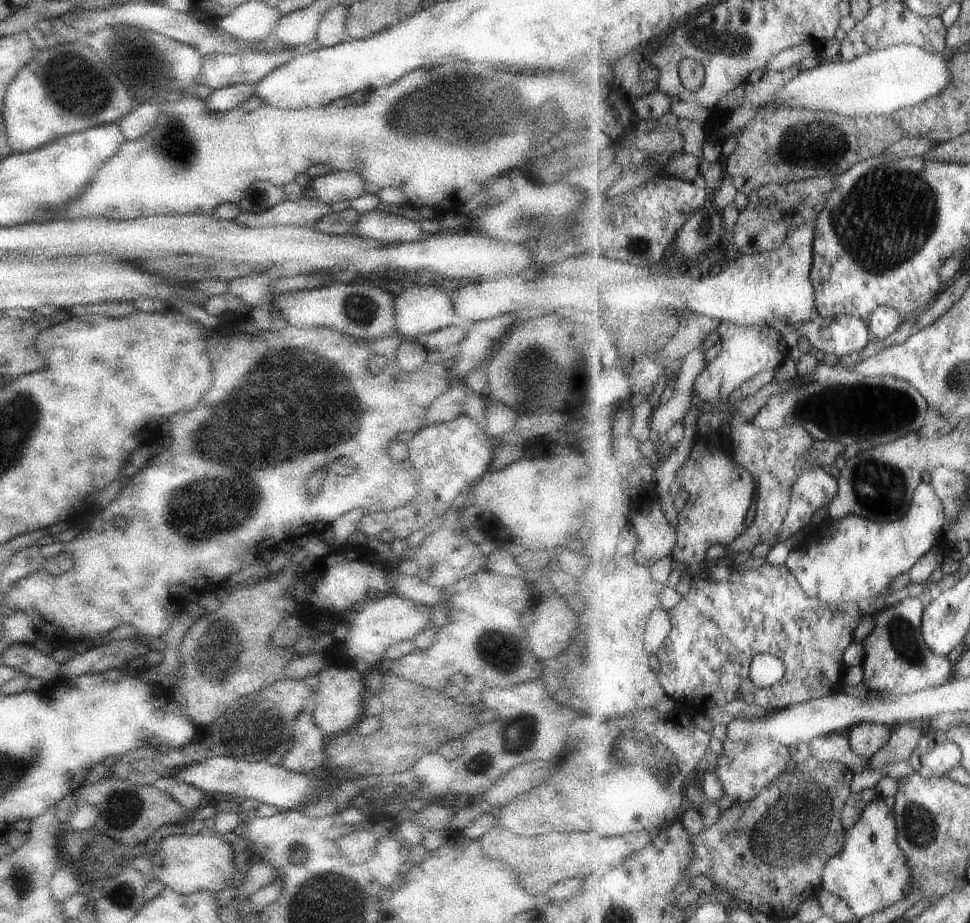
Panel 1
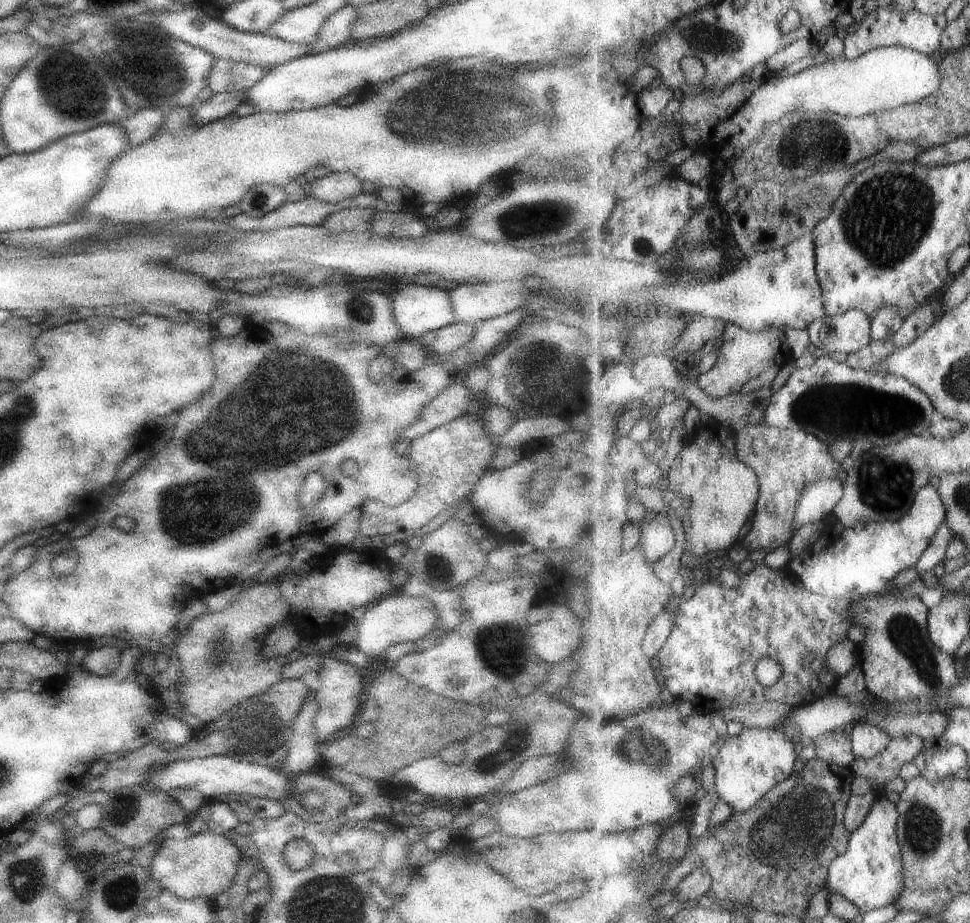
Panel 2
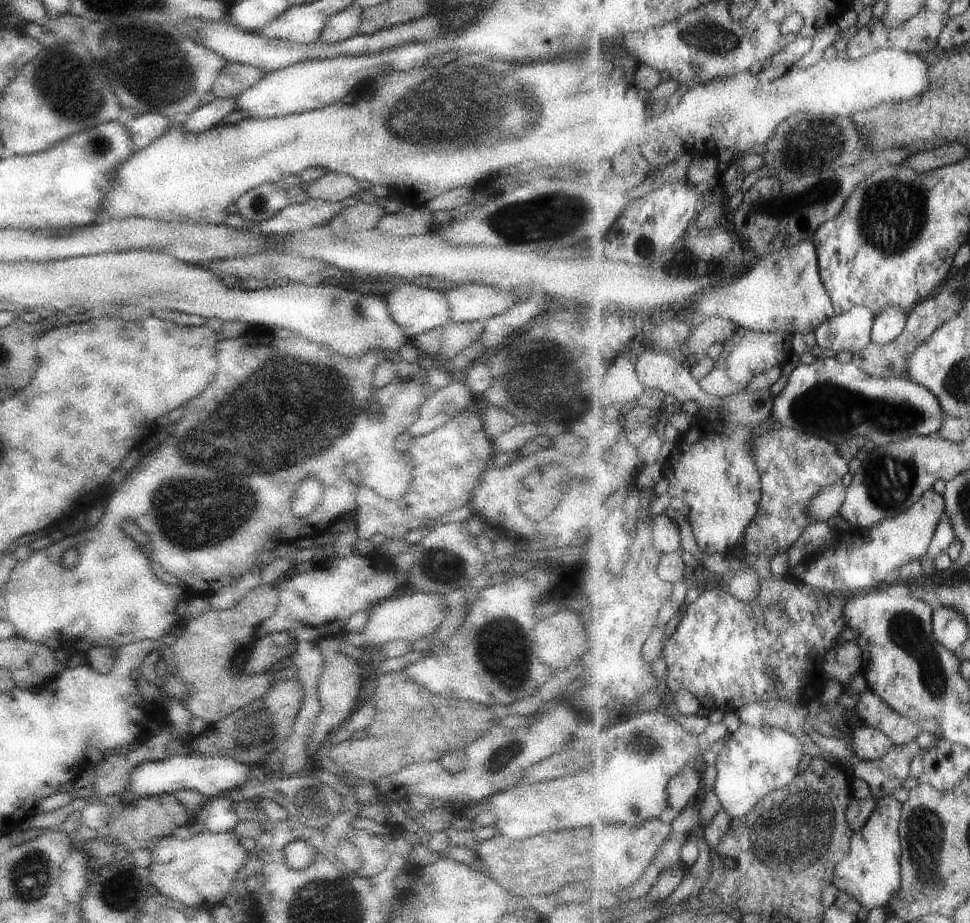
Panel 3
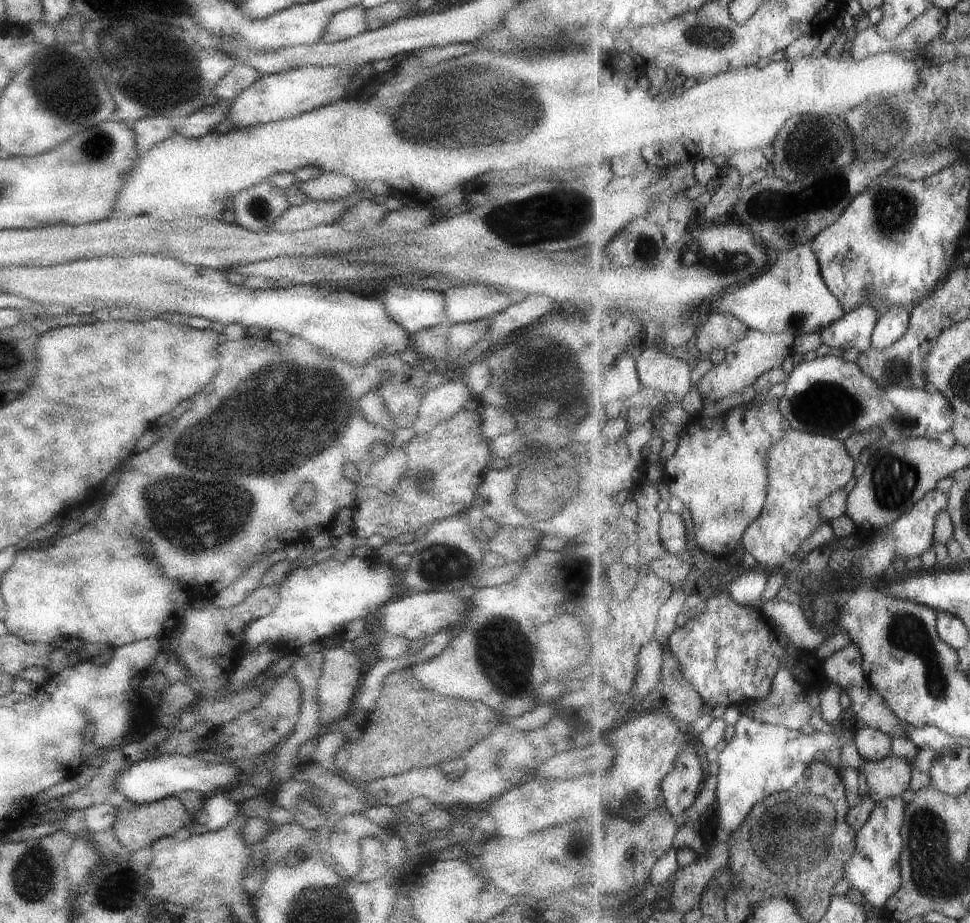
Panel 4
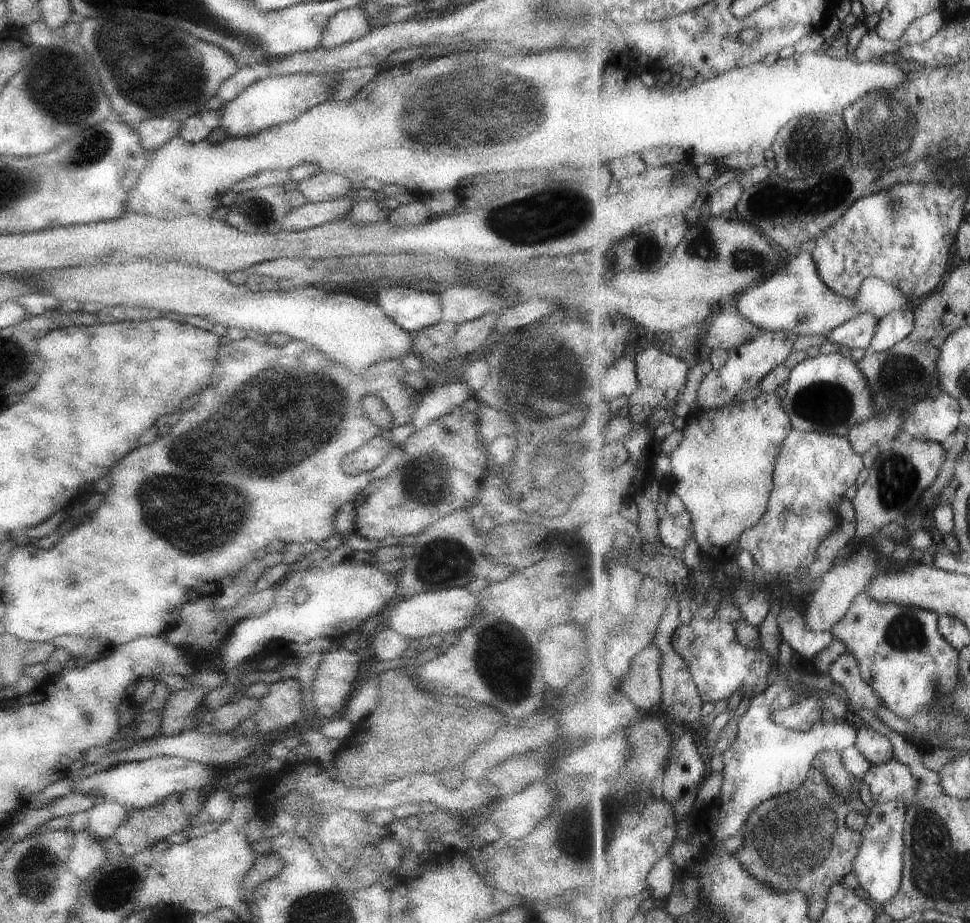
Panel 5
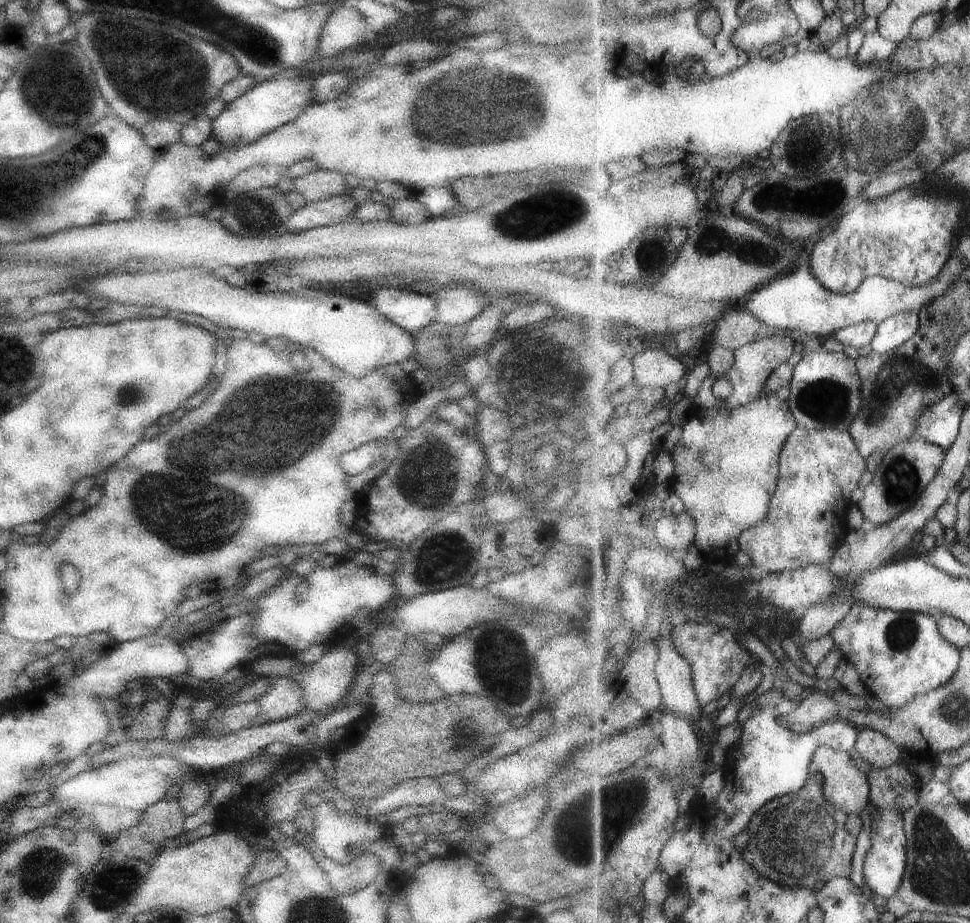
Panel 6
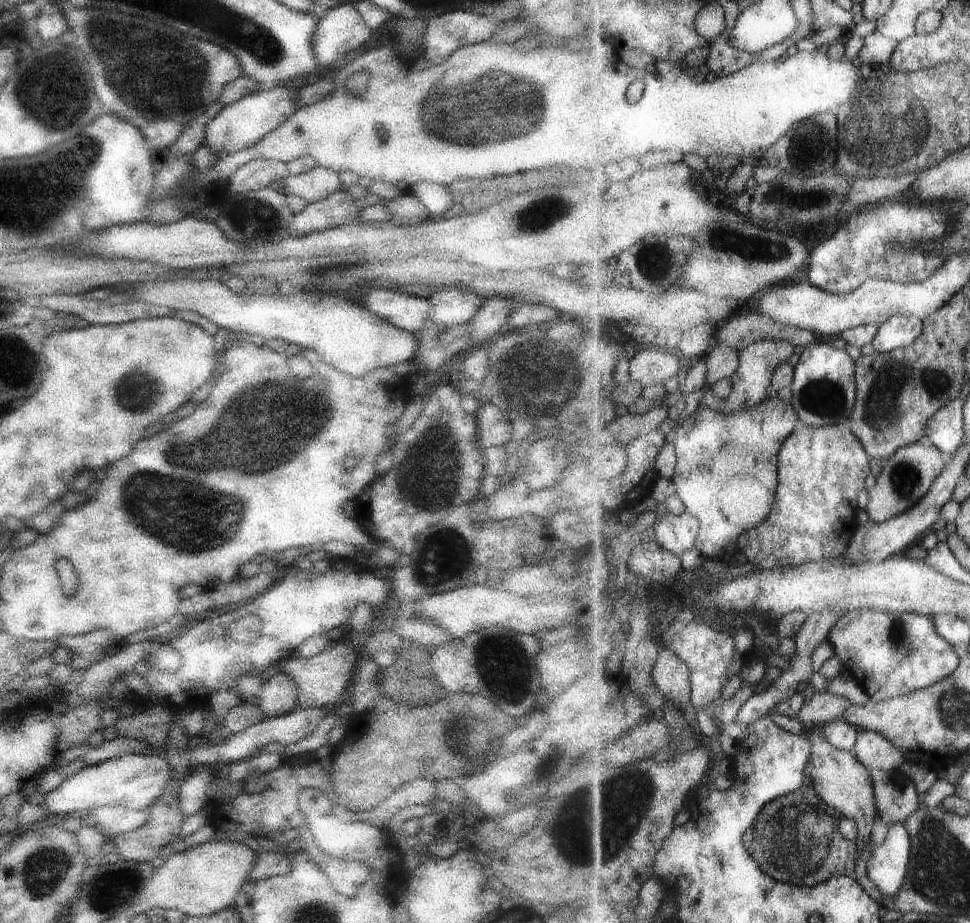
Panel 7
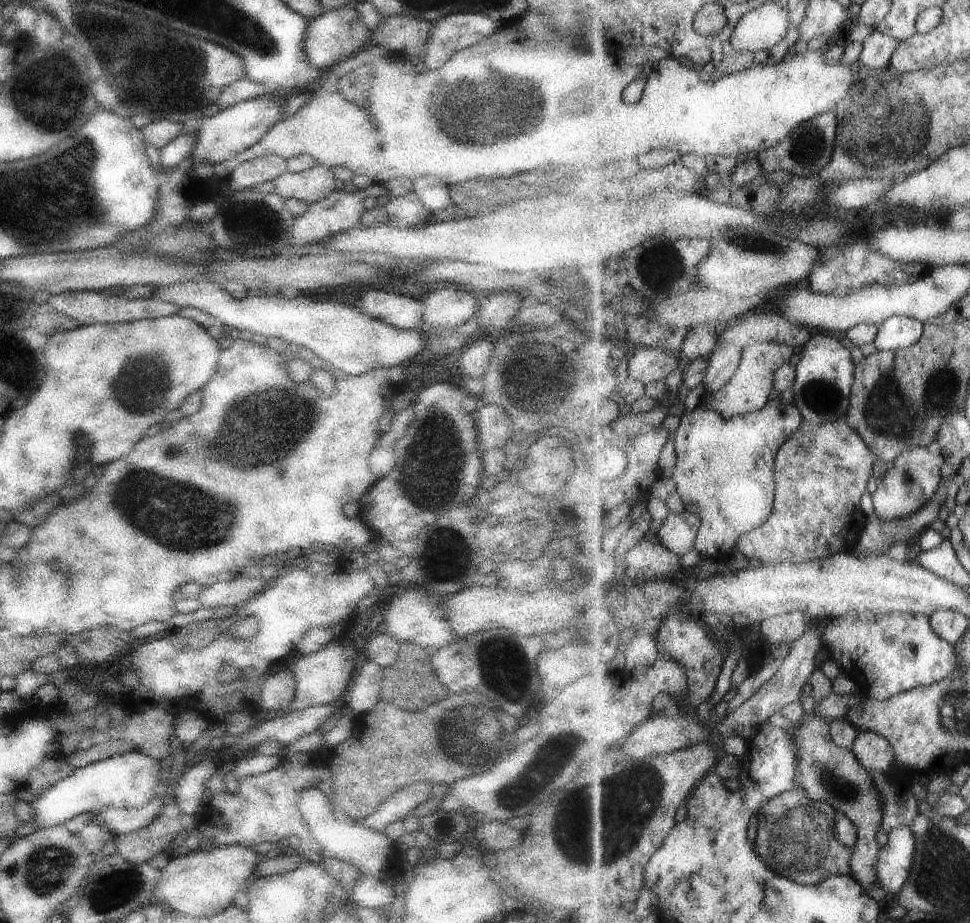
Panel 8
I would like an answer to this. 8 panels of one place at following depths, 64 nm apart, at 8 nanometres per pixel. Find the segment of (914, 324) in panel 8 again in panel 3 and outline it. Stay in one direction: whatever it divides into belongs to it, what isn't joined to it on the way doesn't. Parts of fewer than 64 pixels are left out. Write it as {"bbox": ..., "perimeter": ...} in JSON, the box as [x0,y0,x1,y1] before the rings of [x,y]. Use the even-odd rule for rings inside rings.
{"bbox":[872,306,909,346],"perimeter":[[[897,306],[883,310],[873,325],[872,341],[881,346],[892,343],[905,330],[909,315],[908,310]]]}

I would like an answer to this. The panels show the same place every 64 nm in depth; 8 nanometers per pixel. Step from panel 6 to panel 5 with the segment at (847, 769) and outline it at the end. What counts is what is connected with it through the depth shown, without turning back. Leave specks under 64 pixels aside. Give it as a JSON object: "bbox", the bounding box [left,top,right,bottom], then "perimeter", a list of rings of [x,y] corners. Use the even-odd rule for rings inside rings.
{"bbox":[812,750,859,800],"perimeter":[[[835,750],[819,752],[812,762],[812,767],[825,772],[829,777],[831,788],[845,800],[853,793],[858,793],[859,780],[845,770],[841,762],[841,752]]]}

